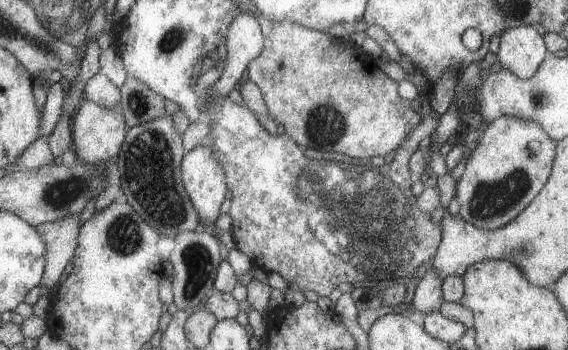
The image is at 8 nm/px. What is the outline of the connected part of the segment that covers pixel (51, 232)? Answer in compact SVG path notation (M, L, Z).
M69 215L36 227L46 241L45 269L38 285L46 287L47 291L59 281L67 261L74 255L73 249L78 247L77 217L79 215Z

